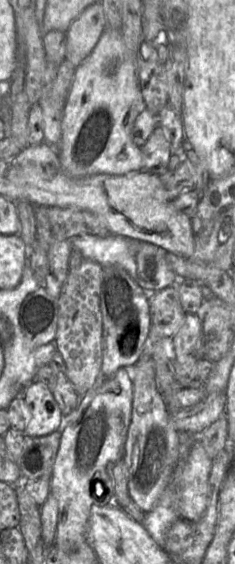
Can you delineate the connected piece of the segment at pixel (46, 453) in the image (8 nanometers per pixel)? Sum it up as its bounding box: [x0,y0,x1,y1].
[18,430,61,479]

